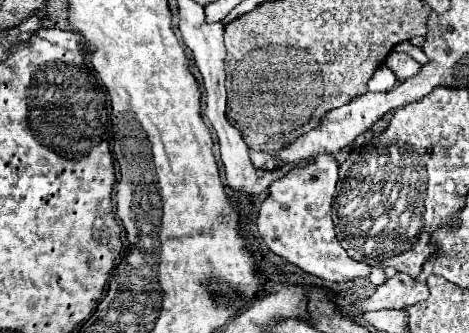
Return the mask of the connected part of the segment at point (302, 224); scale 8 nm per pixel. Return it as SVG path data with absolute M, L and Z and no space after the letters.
M318 156L302 168L288 170L280 180L272 182L266 200L258 212L258 232L266 246L302 268L306 274L318 276L326 282L350 282L368 278L372 266L352 260L342 248L332 222L332 196L338 182L338 160L334 156Z

